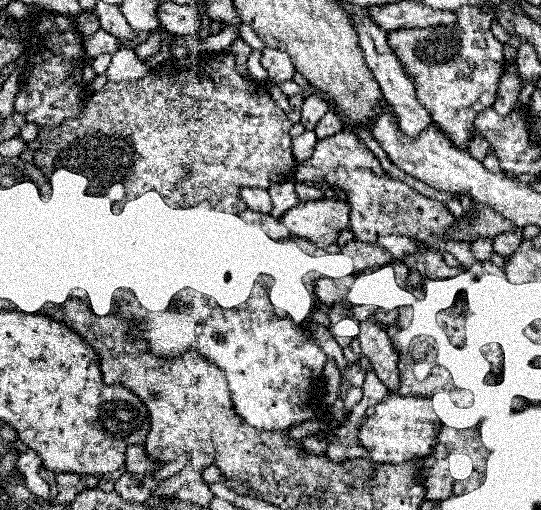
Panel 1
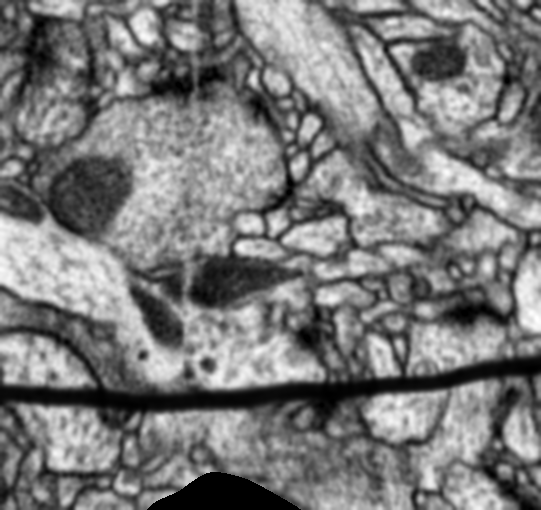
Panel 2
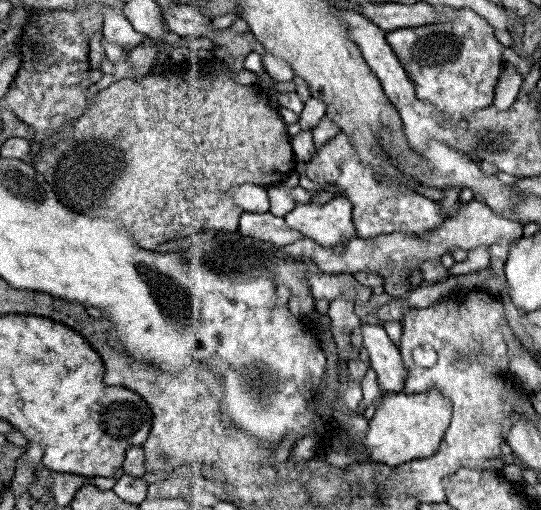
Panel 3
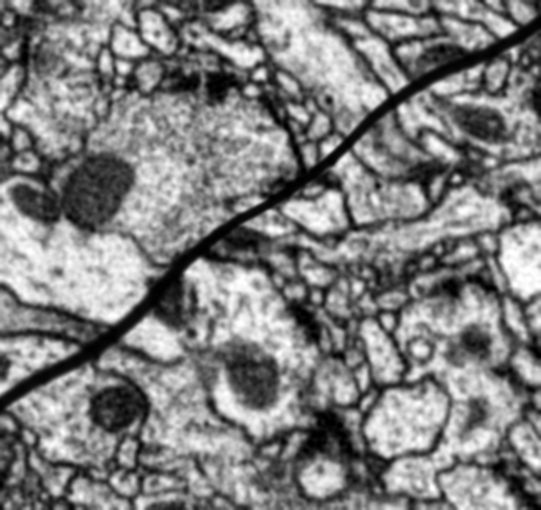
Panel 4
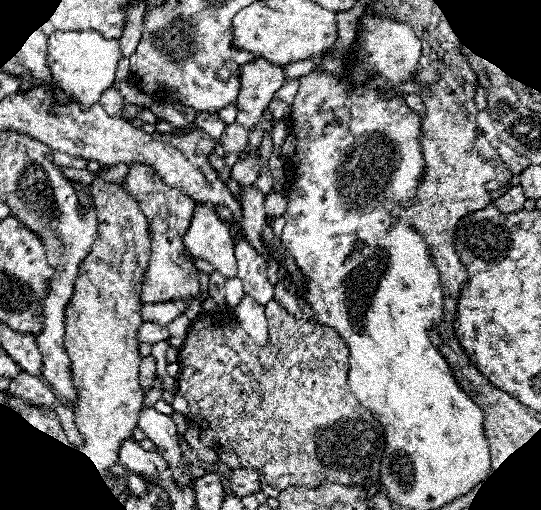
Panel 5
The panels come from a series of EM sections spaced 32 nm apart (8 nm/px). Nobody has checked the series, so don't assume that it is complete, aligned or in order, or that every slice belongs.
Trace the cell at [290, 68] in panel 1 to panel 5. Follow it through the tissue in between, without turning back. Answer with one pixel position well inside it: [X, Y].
[147, 372]

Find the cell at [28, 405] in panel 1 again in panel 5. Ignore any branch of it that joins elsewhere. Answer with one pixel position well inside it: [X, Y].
[515, 333]

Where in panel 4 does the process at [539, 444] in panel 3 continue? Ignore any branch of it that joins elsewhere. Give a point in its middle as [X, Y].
[524, 439]

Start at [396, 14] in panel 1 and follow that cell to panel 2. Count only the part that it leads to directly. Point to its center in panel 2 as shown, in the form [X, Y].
[389, 28]

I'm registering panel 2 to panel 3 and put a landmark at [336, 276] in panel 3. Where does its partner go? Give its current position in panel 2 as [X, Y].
[338, 283]

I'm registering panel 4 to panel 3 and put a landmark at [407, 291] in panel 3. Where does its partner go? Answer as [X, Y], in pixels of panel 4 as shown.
[401, 282]

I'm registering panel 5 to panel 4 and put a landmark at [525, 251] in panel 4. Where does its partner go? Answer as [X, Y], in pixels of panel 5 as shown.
[85, 73]

